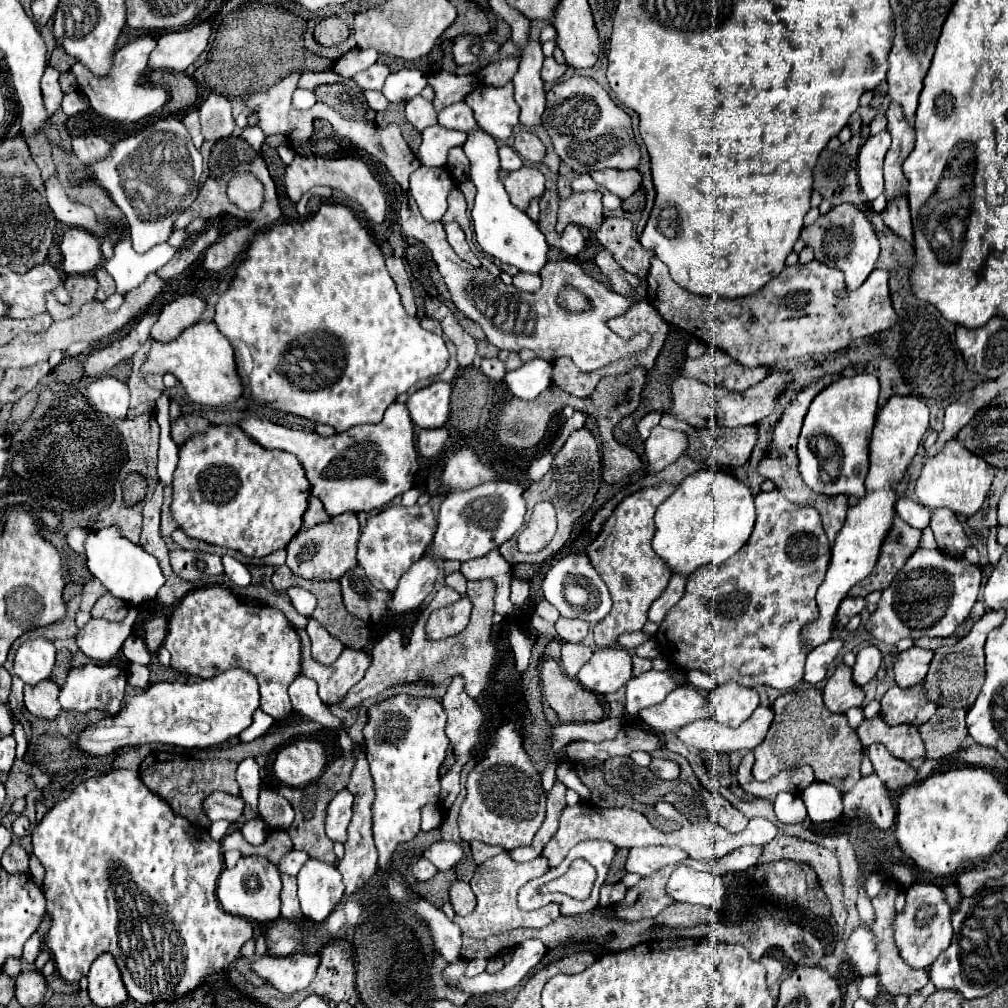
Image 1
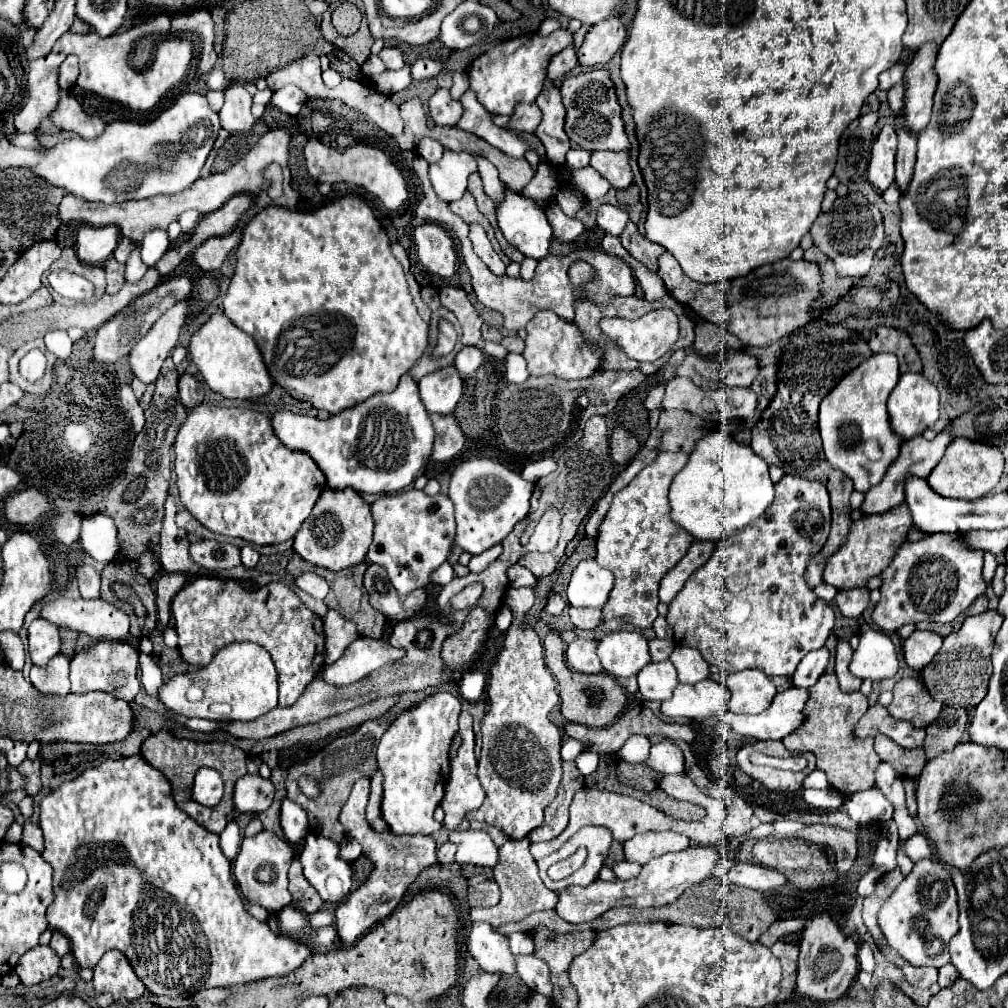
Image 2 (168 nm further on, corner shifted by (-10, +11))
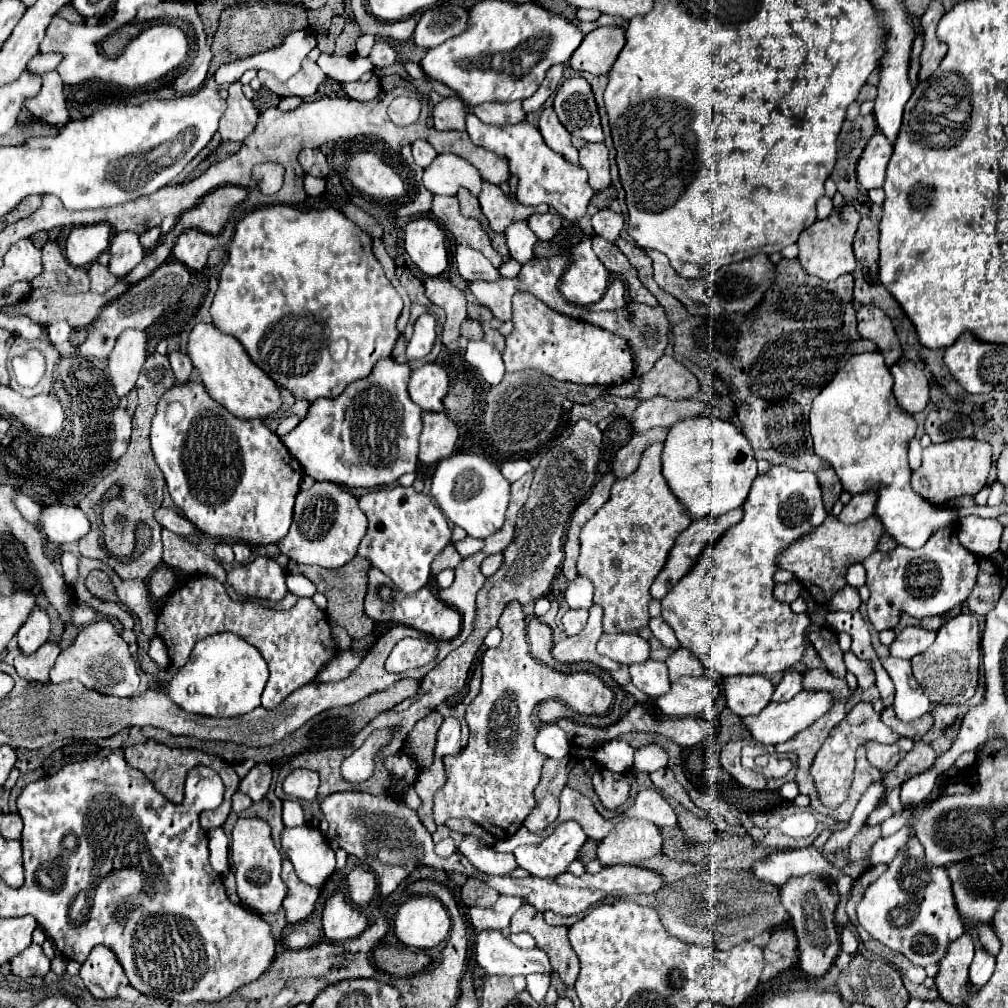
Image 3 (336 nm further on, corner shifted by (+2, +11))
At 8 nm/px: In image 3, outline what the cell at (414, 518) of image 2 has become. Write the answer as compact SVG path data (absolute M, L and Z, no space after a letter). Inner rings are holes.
M402 485L368 491L358 501L368 517L368 531L358 547L358 555L368 557L372 567L386 573L404 593L416 593L422 589L430 577L430 563L452 537L452 529L440 507L430 495L416 493L412 487Z

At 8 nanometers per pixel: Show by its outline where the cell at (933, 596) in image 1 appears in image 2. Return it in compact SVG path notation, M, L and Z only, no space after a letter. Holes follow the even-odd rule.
M934 533L928 539L922 541L906 541L902 549L898 549L896 557L892 559L892 565L884 569L882 573L882 587L880 587L880 601L874 607L872 619L874 623L886 631L898 631L906 623L918 623L918 621L936 621L936 623L952 623L962 611L966 611L972 601L986 591L986 581L982 577L982 565L984 565L984 553L968 549L962 541L962 537L952 535L952 533Z

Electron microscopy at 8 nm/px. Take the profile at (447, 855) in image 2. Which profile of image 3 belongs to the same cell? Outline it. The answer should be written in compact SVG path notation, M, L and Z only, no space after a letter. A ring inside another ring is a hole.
M446 837L446 839L442 839L440 843L436 843L436 855L440 855L440 857L450 857L454 851L456 851L456 843L454 843L454 839L452 837Z

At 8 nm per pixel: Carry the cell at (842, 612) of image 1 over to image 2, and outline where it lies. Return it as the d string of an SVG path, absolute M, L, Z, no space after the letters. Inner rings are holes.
M856 587L856 589L844 589L838 591L836 603L846 617L858 617L870 603L870 591L866 587Z

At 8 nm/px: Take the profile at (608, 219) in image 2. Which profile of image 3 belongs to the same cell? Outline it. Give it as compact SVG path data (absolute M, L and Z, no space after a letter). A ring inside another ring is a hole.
M604 209L604 211L598 211L592 215L592 227L594 231L604 237L608 243L614 243L618 239L618 233L622 229L624 221L622 221L622 215L620 213L614 213L610 209Z

